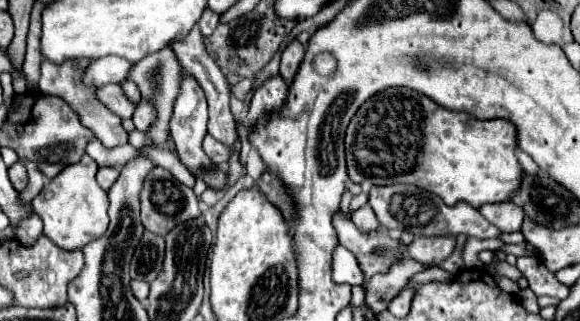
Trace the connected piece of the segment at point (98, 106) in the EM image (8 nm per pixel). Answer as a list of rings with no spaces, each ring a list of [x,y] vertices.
[[[43,59],[41,76],[38,82],[39,91],[41,91],[41,94],[47,93],[47,95],[63,97],[77,111],[77,115],[81,117],[81,123],[85,127],[89,127],[105,147],[125,145],[127,143],[127,133],[121,127],[121,119],[117,115],[113,115],[103,103],[99,103],[95,99],[95,89],[93,87],[87,87],[87,85],[81,83],[81,75],[83,75],[83,71],[87,69],[89,63],[91,61],[87,61],[87,59],[79,59],[79,61],[65,61],[61,65],[55,65],[55,63]]]

